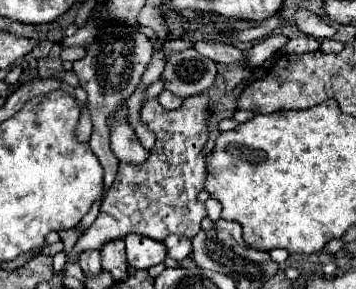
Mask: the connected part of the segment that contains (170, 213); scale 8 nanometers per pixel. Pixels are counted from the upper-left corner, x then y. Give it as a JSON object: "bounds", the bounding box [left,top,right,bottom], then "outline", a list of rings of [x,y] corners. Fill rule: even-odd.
{"bounds":[71,95,209,261],"outline":[[[203,95],[185,99],[175,111],[163,109],[157,99],[151,99],[141,109],[141,121],[155,133],[155,145],[149,151],[149,159],[141,165],[121,163],[111,189],[101,203],[95,223],[79,237],[71,259],[75,261],[83,251],[101,249],[107,241],[123,239],[129,233],[139,233],[157,241],[167,235],[185,235],[193,239],[201,221],[207,215],[205,203],[197,201],[197,193],[205,183],[205,155],[201,153],[207,143],[209,127],[209,101]]]}

